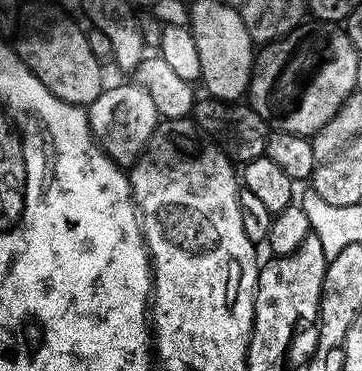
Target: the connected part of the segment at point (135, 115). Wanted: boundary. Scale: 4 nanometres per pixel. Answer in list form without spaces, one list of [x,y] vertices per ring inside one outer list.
[[[136,83],[113,85],[102,88],[99,99],[87,106],[89,126],[93,137],[116,165],[132,167],[141,158],[141,152],[148,145],[151,135],[157,130],[159,118],[155,102],[143,87]]]

